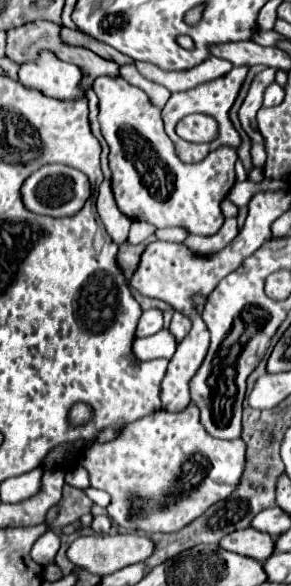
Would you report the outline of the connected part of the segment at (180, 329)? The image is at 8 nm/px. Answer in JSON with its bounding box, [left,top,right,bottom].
[169,312,193,342]

